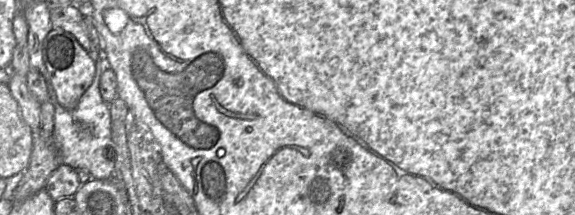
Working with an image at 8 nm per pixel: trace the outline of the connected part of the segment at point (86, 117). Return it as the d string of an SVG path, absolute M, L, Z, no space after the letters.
M104 58L97 59L93 82L81 97L77 107L72 110L65 109L58 103L51 84L46 82L50 101L55 108L53 140L60 161L75 170L87 171L94 179L110 179L115 166L115 151L111 149L110 104L104 102L99 89L100 77L104 67L106 67Z

